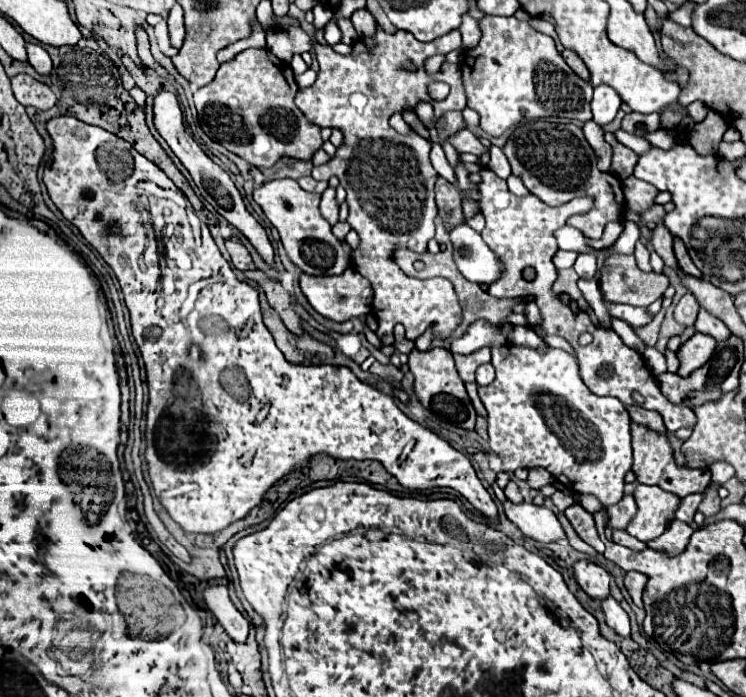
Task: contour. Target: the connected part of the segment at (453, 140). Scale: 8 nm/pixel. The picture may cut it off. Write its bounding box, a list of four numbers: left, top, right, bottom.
[449,129,487,157]

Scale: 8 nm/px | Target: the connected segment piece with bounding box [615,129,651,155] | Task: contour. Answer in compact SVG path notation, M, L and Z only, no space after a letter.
M619 129L619 131L615 131L615 137L617 137L617 141L619 143L623 143L623 145L627 145L631 151L635 151L637 155L639 153L645 153L645 149L647 147L651 147L643 137L637 137L637 135L631 135L631 133L627 133L627 131L623 131L623 129Z

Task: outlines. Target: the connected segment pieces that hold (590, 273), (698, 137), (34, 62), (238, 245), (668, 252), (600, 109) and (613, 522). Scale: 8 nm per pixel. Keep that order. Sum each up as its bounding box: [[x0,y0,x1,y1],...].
[[573,253,597,279],[689,109,727,155],[27,43,53,75],[225,241,255,271],[651,223,677,267],[591,85,621,125],[605,495,635,529]]

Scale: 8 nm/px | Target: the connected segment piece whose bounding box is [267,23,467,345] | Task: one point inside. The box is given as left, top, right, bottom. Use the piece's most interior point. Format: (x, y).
(389, 180)

